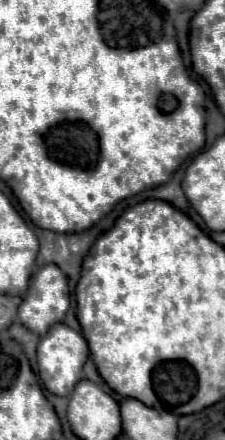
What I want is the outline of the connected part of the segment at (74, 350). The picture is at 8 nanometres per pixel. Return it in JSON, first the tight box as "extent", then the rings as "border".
{"extent":[38,323,88,397],"border":[[[56,323],[38,343],[38,375],[44,387],[60,397],[68,397],[74,391],[74,385],[82,377],[82,365],[88,359],[88,343],[82,333],[70,329],[64,323]]]}

